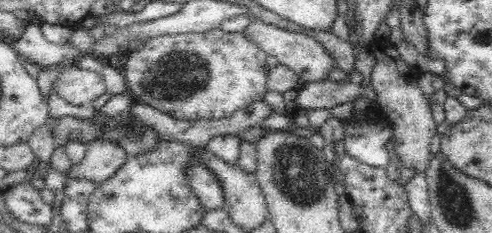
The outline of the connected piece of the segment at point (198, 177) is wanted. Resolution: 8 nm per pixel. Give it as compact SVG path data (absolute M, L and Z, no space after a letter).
M192 164L186 168L186 179L194 197L200 201L202 209L209 212L222 208L224 198L221 184L209 169Z

